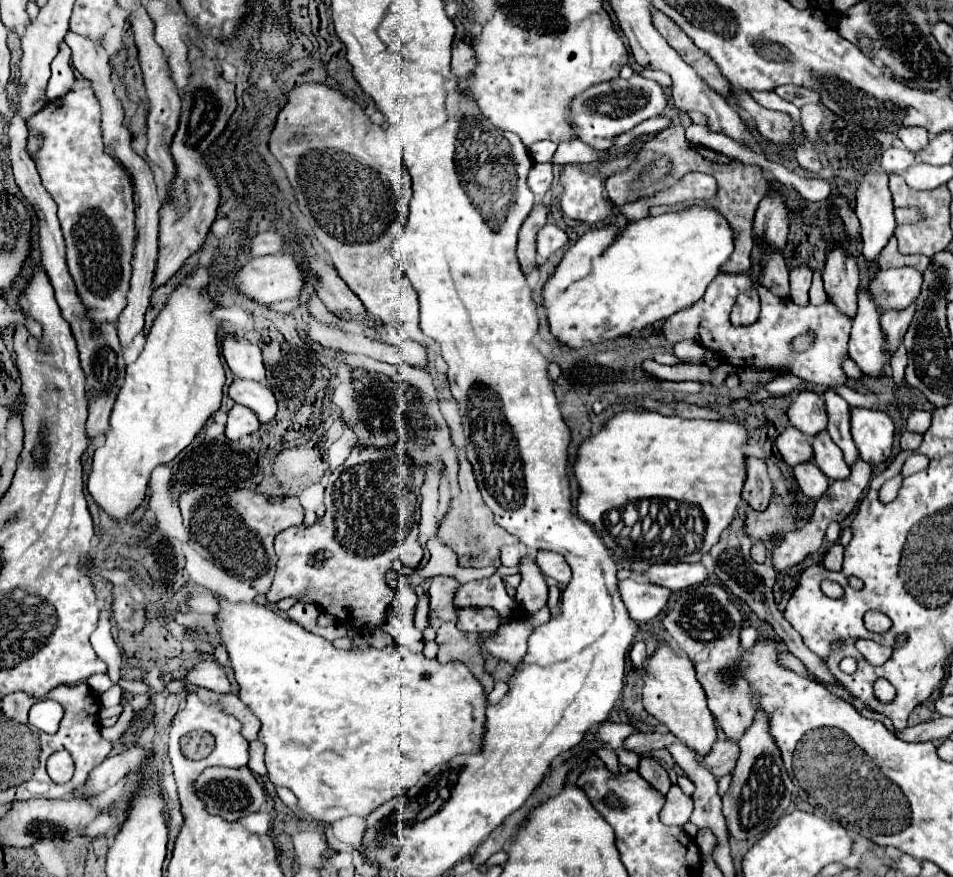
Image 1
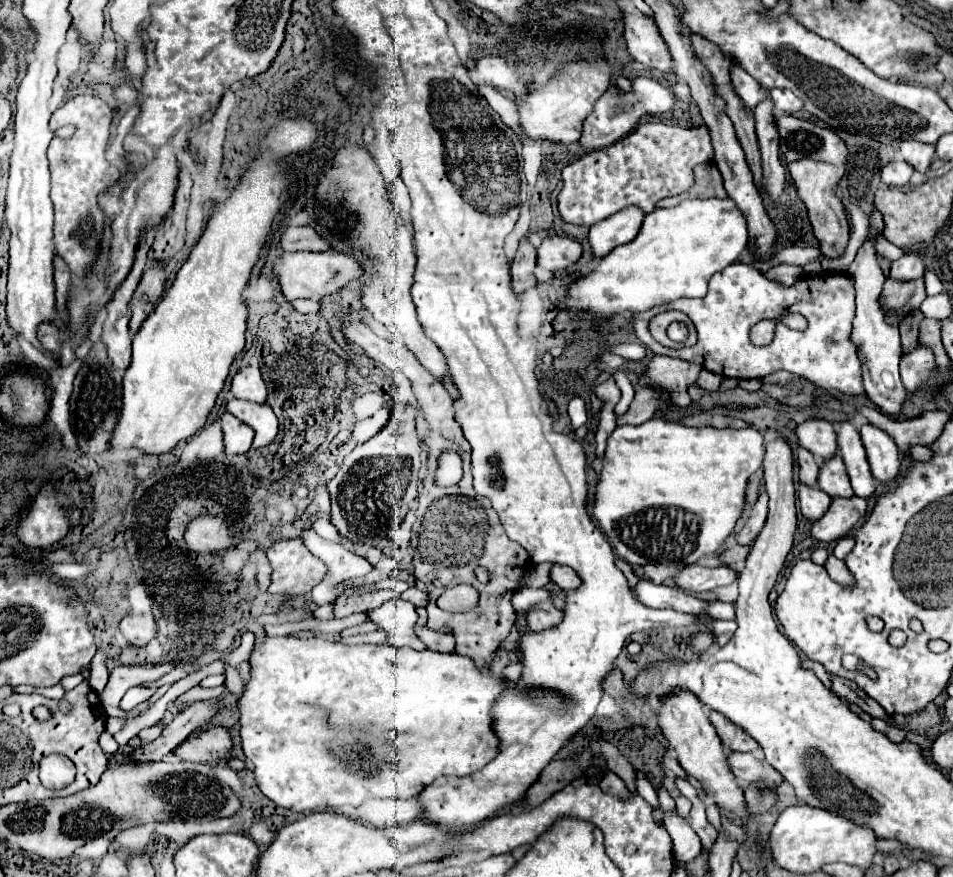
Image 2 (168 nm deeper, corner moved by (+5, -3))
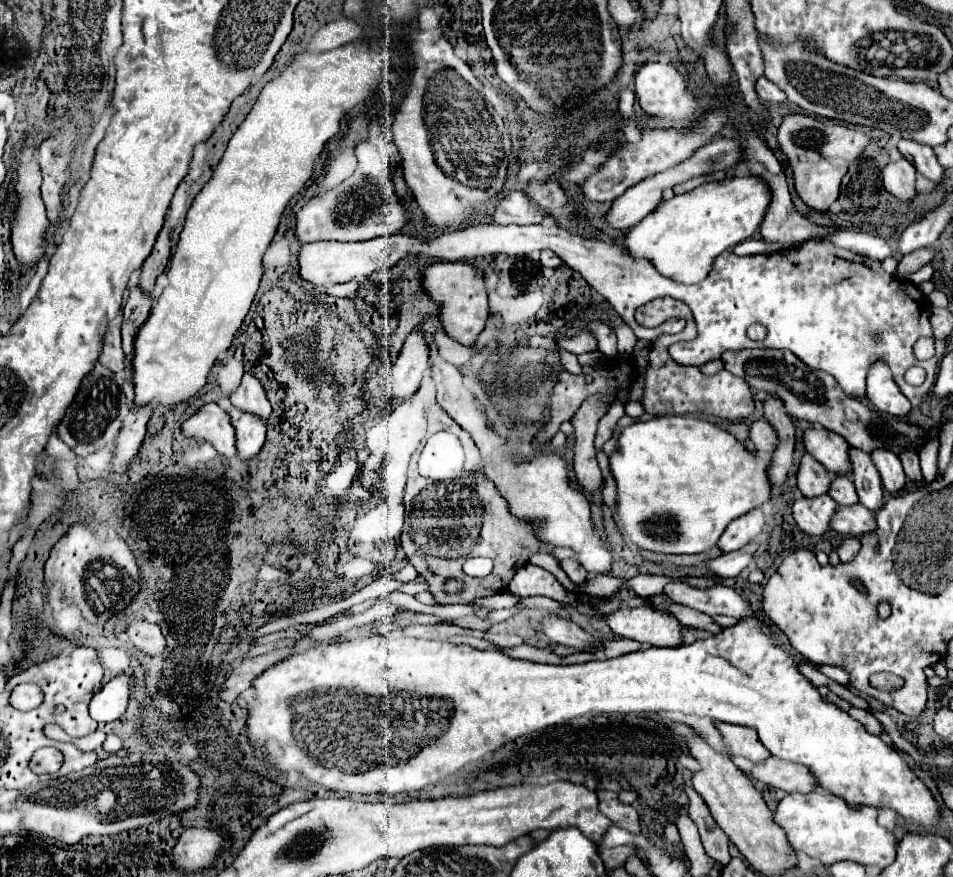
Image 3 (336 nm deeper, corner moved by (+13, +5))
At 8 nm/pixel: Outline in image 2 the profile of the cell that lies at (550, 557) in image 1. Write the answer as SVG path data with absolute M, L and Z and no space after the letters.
M554 565L550 571L550 579L556 585L560 585L564 591L572 591L572 589L578 589L582 585L582 579L568 565Z

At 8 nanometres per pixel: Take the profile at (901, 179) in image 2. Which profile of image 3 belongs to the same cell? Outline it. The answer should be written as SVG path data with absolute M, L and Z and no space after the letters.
M900 159L900 161L888 163L882 169L882 183L888 193L892 193L894 197L898 197L902 201L908 201L916 195L914 175L916 175L914 165L908 163L906 159Z

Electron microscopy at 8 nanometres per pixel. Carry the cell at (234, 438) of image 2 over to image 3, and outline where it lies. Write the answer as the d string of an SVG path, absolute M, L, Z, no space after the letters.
M208 403L198 409L184 425L184 435L202 437L210 441L216 451L224 457L236 457L236 431L230 423L230 417L216 403Z

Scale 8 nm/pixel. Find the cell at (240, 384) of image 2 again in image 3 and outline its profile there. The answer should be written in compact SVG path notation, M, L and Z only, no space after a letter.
M244 373L238 389L234 393L230 393L230 401L234 407L260 415L262 419L268 419L272 413L270 403L264 395L264 387L252 373Z

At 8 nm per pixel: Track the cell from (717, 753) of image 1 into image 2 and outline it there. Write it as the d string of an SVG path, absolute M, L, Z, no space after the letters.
M758 751L758 757L754 753L728 753L728 763L736 775L738 785L746 787L746 783L766 783L766 787L778 789L784 781L778 771L774 771L766 761L764 753Z

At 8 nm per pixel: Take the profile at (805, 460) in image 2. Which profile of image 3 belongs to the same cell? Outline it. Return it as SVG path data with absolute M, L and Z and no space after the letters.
M806 453L800 461L796 481L798 481L798 489L802 491L802 495L806 497L824 495L830 485L830 473L826 471L826 467L822 467L822 463L818 463L812 455Z

